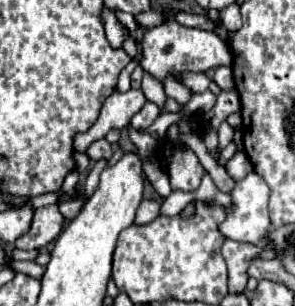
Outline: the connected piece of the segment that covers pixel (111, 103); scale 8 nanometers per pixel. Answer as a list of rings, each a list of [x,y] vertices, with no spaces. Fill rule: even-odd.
[[[131,89],[127,93],[119,93],[115,91],[107,101],[105,107],[101,109],[101,115],[97,119],[97,123],[85,131],[85,133],[77,133],[73,135],[73,149],[85,153],[89,143],[103,139],[107,135],[109,129],[123,129],[129,125],[129,117],[133,117],[145,103],[143,91],[141,89]]]

